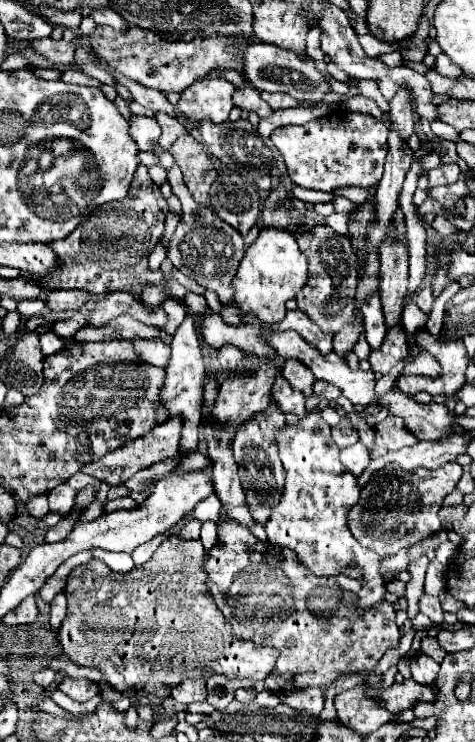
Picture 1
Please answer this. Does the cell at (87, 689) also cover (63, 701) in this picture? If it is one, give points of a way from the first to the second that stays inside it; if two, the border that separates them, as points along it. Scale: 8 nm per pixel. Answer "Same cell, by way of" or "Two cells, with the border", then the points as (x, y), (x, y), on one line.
Two cells, with the border (55, 688), (78, 703), (88, 702), (92, 697), (99, 695)

